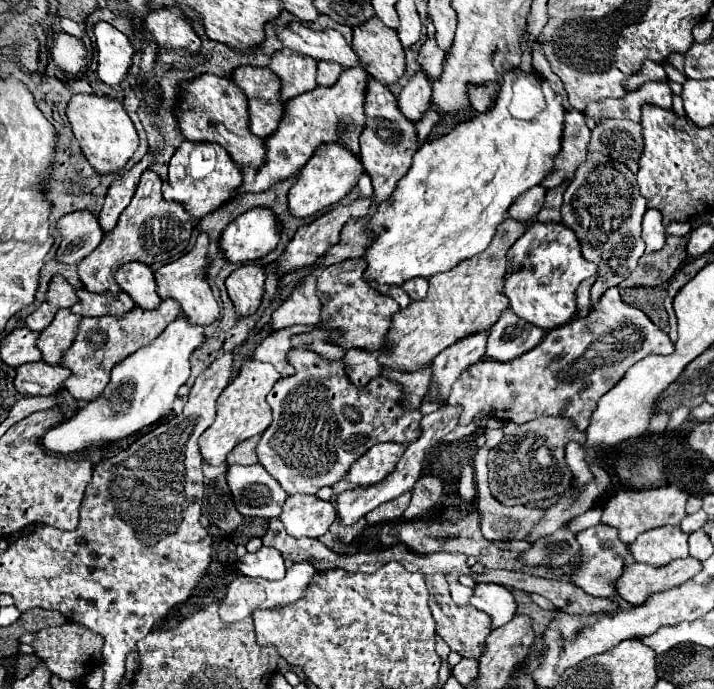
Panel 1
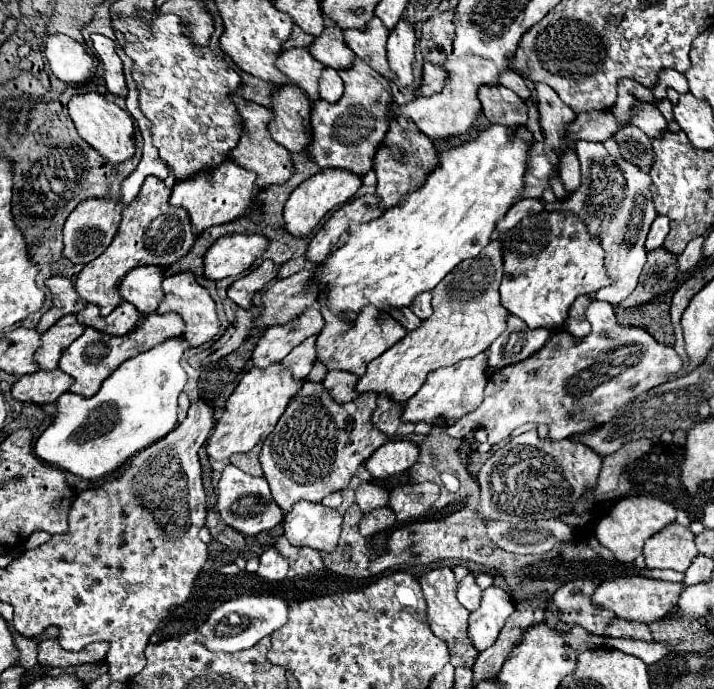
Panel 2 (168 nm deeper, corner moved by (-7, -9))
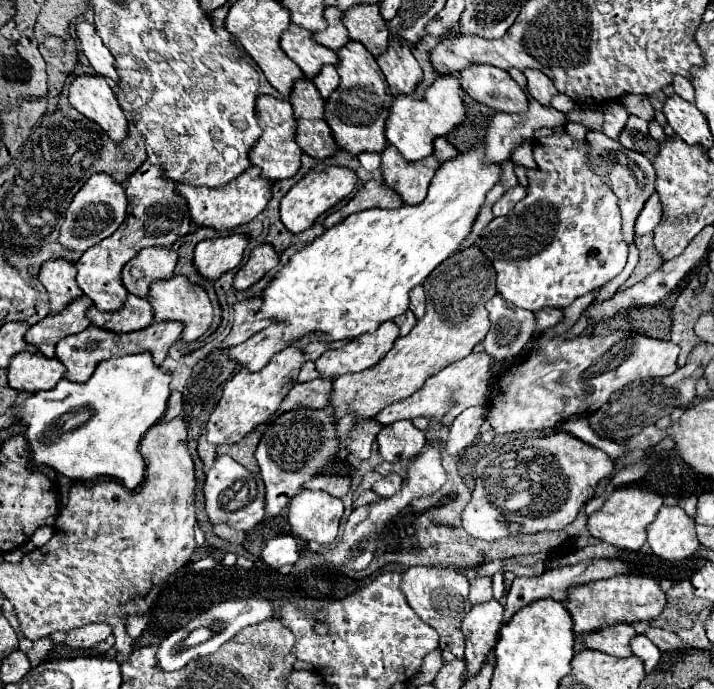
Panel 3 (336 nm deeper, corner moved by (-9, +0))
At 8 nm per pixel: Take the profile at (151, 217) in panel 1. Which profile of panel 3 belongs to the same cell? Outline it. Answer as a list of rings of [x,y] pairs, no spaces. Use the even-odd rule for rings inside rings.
[[[144,162],[126,182],[128,196],[128,214],[120,228],[104,238],[96,248],[90,248],[76,262],[78,268],[78,286],[82,292],[92,298],[98,310],[114,312],[122,308],[128,292],[124,284],[120,284],[120,270],[126,262],[130,262],[142,248],[148,246],[164,246],[170,248],[178,238],[186,236],[192,230],[192,218],[188,212],[188,204],[182,196],[176,194],[176,182],[162,176],[162,168],[150,162]]]

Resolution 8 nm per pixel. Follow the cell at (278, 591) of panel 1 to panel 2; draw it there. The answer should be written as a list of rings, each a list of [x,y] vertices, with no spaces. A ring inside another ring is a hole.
[[[244,595],[232,601],[222,603],[214,609],[208,619],[198,627],[198,641],[206,645],[210,651],[226,651],[236,653],[240,649],[250,649],[260,639],[268,637],[272,631],[280,629],[288,621],[288,603],[274,595]]]

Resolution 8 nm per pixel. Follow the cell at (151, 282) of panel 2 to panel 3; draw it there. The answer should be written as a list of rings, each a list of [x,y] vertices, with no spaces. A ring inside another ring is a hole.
[[[144,248],[122,268],[122,282],[134,296],[146,298],[150,284],[174,274],[178,254],[170,248]]]

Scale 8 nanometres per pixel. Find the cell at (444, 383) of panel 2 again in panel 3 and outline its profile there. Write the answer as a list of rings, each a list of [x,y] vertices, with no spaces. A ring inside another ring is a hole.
[[[472,350],[465,358],[448,364],[438,374],[432,374],[424,382],[424,386],[418,392],[414,392],[410,398],[386,406],[380,414],[376,414],[376,420],[382,424],[392,424],[398,420],[412,420],[424,416],[436,420],[442,426],[450,426],[452,420],[467,408],[488,402],[494,384],[490,366],[492,366],[492,358],[488,358],[482,350]]]

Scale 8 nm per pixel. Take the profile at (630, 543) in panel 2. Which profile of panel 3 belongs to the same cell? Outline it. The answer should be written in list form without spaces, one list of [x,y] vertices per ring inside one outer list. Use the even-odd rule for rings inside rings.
[[[622,486],[616,488],[604,506],[588,518],[588,530],[594,538],[618,546],[622,550],[640,550],[646,542],[646,526],[656,518],[658,510],[664,506],[660,494],[646,492],[638,486]]]

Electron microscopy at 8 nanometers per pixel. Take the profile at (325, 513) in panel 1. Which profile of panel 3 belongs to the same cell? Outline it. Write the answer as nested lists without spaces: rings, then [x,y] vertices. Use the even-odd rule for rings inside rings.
[[[302,490],[296,494],[290,504],[288,504],[288,522],[290,530],[294,536],[310,542],[318,542],[322,546],[330,546],[336,540],[340,518],[344,514],[344,504],[340,498],[332,498],[328,492],[312,492],[312,490]]]

